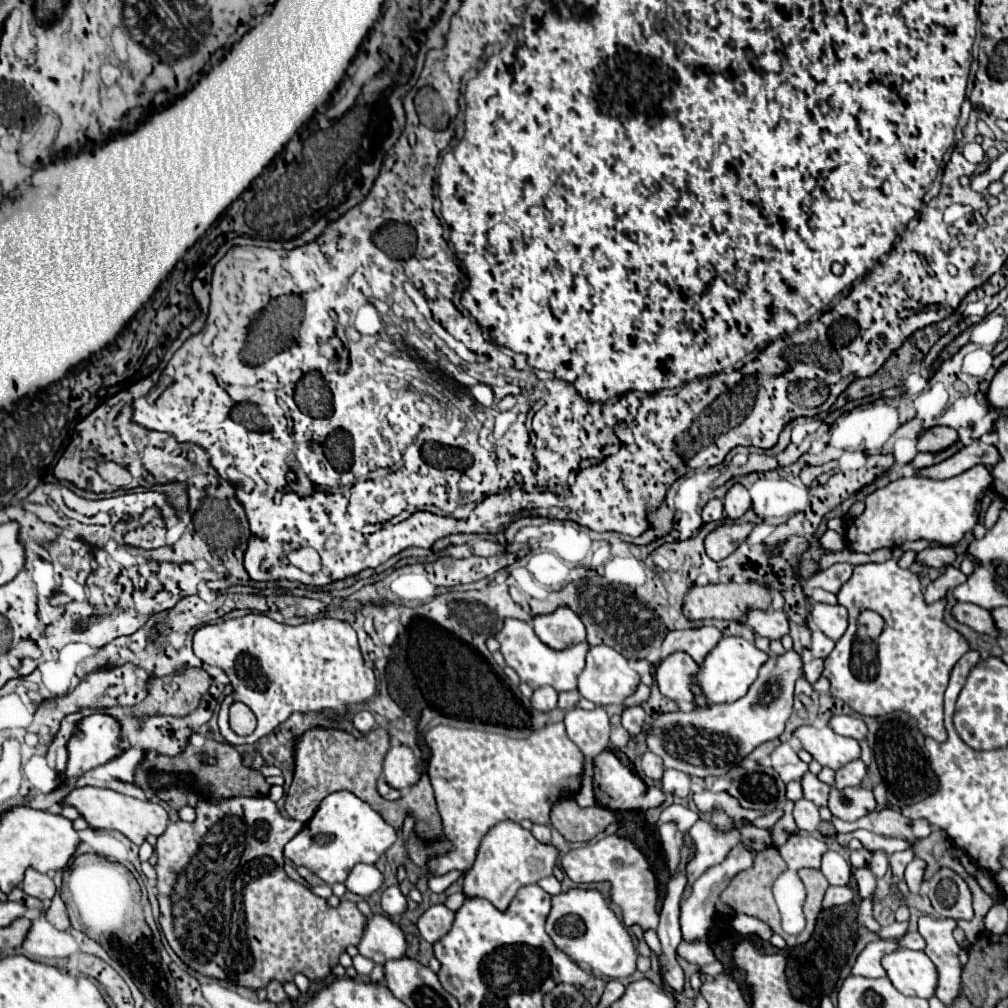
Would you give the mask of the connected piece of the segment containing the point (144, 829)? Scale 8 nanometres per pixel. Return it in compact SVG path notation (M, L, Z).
M78 787L70 791L70 795L64 801L66 805L76 807L76 811L86 819L86 823L94 829L114 829L124 833L130 841L136 845L142 845L142 841L148 835L162 835L168 825L166 811L152 800L140 801L122 793L116 793L112 789L98 789L98 787Z

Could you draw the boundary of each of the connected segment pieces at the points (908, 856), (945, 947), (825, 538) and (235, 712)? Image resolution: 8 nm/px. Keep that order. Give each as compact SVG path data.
M910 849L906 851L900 851L900 853L894 853L890 857L890 869L892 869L892 883L894 883L894 889L898 887L900 881L904 881L904 869L906 865L914 859L914 853Z
M920 915L918 919L918 931L926 941L924 953L938 969L936 997L944 1005L950 1005L956 999L956 993L960 993L962 967L958 961L960 947L952 937L954 927L956 927L954 919L932 919L928 915Z
M830 529L818 539L818 543L820 543L822 549L832 549L832 551L842 551L846 547L844 537L840 533L836 533L836 531L830 531Z
M240 701L230 705L230 727L238 735L250 735L256 729L256 715Z

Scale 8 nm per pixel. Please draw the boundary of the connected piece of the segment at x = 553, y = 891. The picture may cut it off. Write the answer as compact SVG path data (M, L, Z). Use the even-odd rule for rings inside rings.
M550 875L550 877L546 877L546 879L540 879L538 885L540 885L544 891L548 891L550 895L558 895L558 893L562 891L562 889L560 889L560 881L558 881L554 875Z

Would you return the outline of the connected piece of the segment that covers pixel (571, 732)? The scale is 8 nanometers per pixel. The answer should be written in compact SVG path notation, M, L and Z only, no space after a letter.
M574 707L566 711L564 725L570 741L578 745L578 749L584 753L588 761L598 757L604 749L608 749L610 719L602 707L596 707L594 711Z

